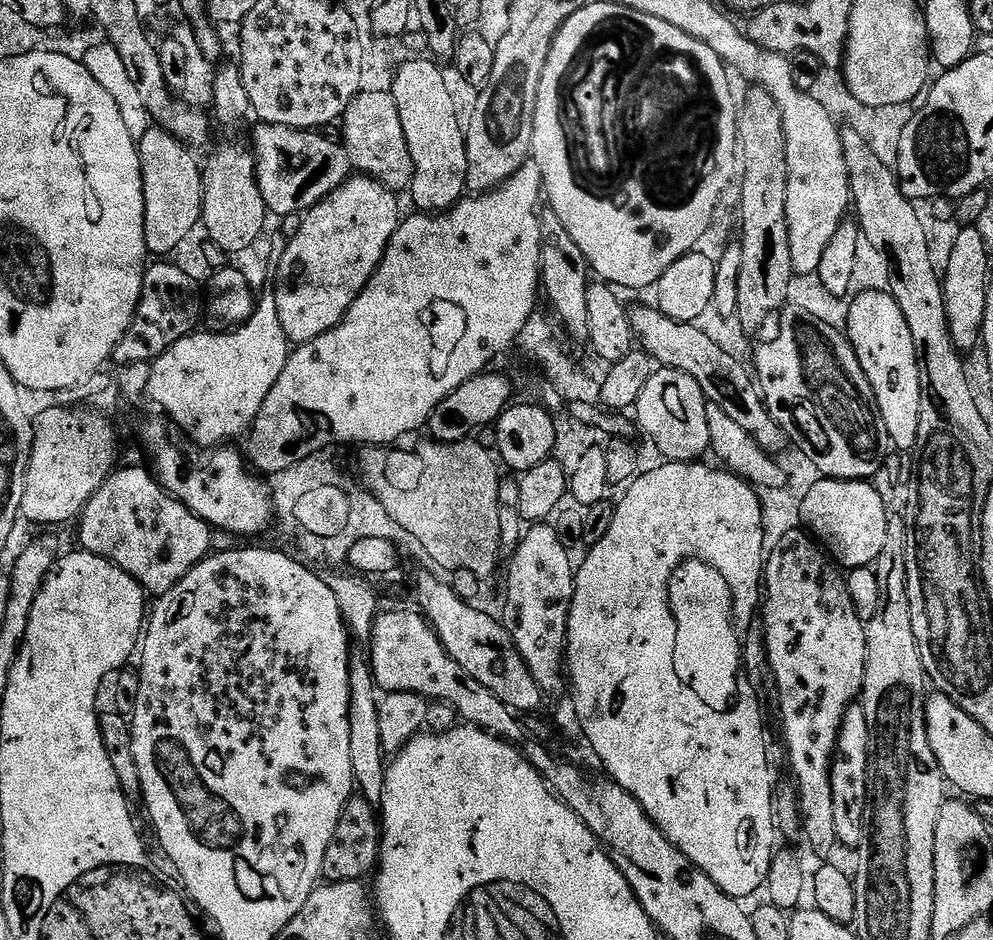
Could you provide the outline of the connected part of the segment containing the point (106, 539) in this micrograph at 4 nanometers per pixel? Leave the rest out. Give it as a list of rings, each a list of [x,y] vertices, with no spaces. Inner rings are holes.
[[[147,467],[122,468],[113,471],[80,513],[79,547],[95,556],[106,558],[111,564],[130,574],[143,586],[145,593],[152,595],[153,592],[153,597],[156,598],[166,596],[191,568],[213,551],[213,529],[202,518],[195,516],[181,500],[170,495]]]

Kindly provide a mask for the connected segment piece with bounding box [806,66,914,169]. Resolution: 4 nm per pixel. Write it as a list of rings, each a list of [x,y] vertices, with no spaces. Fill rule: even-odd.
[[[817,67],[816,77],[812,80],[812,85],[807,85],[806,90],[814,98],[814,102],[819,102],[826,111],[829,112],[841,125],[854,129],[886,162],[886,166],[895,169],[896,159],[898,158],[898,146],[902,142],[902,133],[906,131],[906,126],[910,126],[910,118],[914,111],[912,104],[899,104],[898,106],[866,106],[850,94],[848,83],[845,82],[843,75],[839,71]]]

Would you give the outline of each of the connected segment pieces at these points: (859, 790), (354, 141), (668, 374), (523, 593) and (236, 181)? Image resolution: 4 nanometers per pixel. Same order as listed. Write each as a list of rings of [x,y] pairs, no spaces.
[[[863,703],[851,704],[842,718],[836,749],[832,755],[830,791],[834,794],[834,830],[839,843],[856,850],[866,836],[868,814],[868,751],[870,750],[870,726],[866,726],[866,710]]]
[[[368,91],[359,92],[342,117],[344,149],[357,173],[377,180],[391,192],[407,193],[414,178],[414,158],[410,158],[410,146],[406,146],[406,130],[402,130],[402,118],[398,118],[398,106],[391,91]]]
[[[657,367],[656,373],[642,386],[634,405],[634,420],[641,433],[652,439],[652,444],[664,455],[668,462],[696,462],[701,459],[703,452],[711,449],[710,426],[706,422],[706,406],[708,400],[702,394],[702,386],[690,374],[682,374],[673,368]]]
[[[536,522],[520,540],[512,561],[508,564],[508,593],[504,596],[503,623],[512,636],[514,646],[518,646],[518,654],[522,654],[522,662],[526,662],[526,670],[534,676],[534,682],[545,694],[556,692],[566,684],[566,653],[568,651],[568,619],[572,595],[576,589],[574,579],[574,560],[568,557],[569,545],[559,540],[555,527],[548,522]]]
[[[228,140],[225,144],[220,144],[212,152],[212,157],[208,160],[208,168],[203,169],[204,174],[204,215],[202,217],[203,231],[207,232],[209,241],[217,243],[221,250],[233,254],[246,250],[256,240],[261,239],[260,231],[264,228],[264,223],[270,219],[268,207],[264,204],[262,190],[258,186],[256,177],[256,158],[252,154],[251,147],[247,143],[235,144]]]

